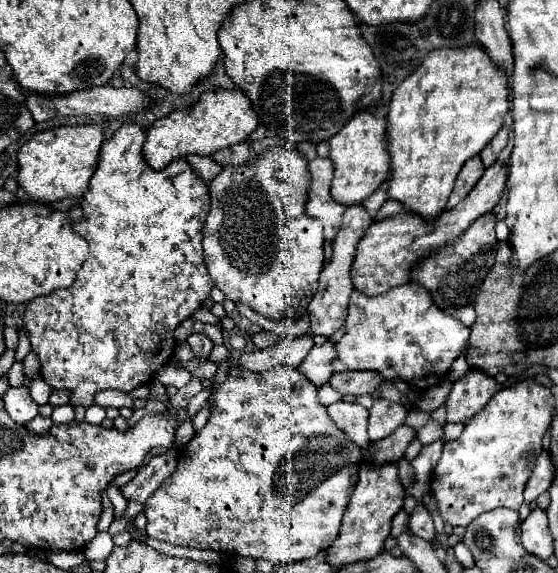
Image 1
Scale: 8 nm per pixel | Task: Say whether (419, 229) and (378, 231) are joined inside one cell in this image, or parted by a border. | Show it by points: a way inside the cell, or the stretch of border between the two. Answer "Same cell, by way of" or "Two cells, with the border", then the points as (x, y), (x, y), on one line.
Same cell, by way of (383, 230)

